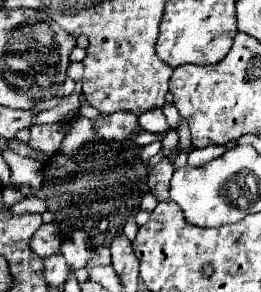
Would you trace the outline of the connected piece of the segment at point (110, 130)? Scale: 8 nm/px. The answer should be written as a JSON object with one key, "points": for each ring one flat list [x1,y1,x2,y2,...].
{"points":[[127,111,117,113,99,113,99,117,93,119,93,131,99,139,105,141,133,141,139,147,145,147,153,141,161,141,161,135,147,133,137,127,137,115]]}

